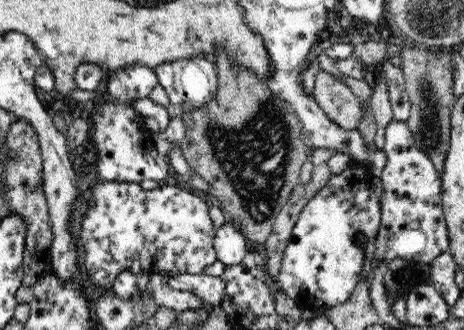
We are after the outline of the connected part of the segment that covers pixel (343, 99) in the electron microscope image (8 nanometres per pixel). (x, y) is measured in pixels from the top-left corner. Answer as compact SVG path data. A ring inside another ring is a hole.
M321 69L316 74L312 94L326 116L341 129L356 129L361 117L361 103L345 82Z

